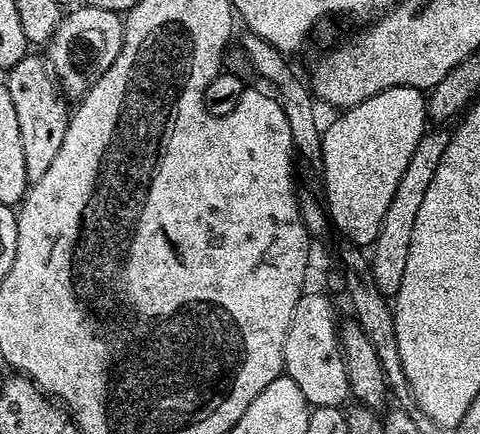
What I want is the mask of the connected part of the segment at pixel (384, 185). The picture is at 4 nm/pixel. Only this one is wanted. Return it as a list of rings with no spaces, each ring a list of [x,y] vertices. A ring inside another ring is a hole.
[[[400,86],[399,88],[389,88],[375,96],[369,96],[364,102],[360,102],[355,108],[347,108],[338,117],[325,126],[322,135],[322,169],[320,177],[326,183],[326,200],[324,196],[324,207],[328,213],[328,220],[331,225],[338,227],[338,232],[349,243],[359,246],[373,245],[376,234],[380,234],[380,222],[384,218],[384,210],[388,210],[388,202],[392,202],[392,194],[396,194],[396,186],[400,186],[400,178],[404,174],[404,170],[408,170],[408,158],[412,158],[412,150],[416,150],[418,140],[422,133],[427,131],[426,110],[428,111],[428,100],[421,88],[409,88],[408,86]]]

